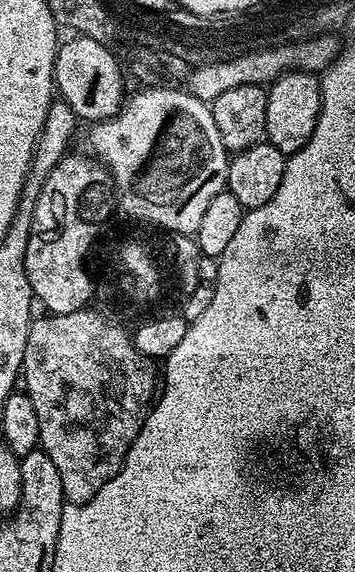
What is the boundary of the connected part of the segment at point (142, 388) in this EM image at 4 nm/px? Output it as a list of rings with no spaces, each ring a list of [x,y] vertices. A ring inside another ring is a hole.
[[[85,306],[70,314],[37,315],[26,338],[22,369],[23,387],[38,414],[39,447],[58,466],[64,499],[70,504],[85,504],[120,472],[158,392],[157,365],[155,368],[155,363],[137,350],[131,335],[124,333],[119,323],[90,309]]]

